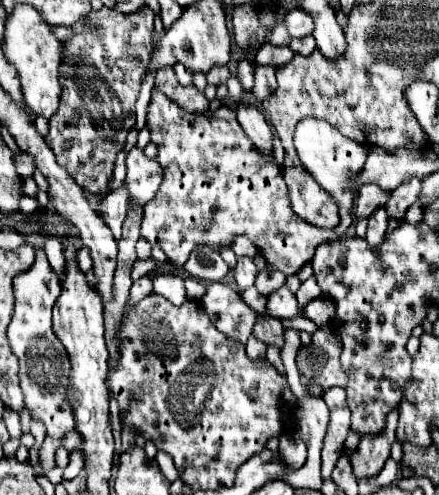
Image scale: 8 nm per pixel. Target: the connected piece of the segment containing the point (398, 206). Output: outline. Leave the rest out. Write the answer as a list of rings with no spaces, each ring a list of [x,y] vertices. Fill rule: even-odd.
[[[409,177],[405,179],[397,189],[393,189],[389,193],[389,201],[387,201],[387,213],[391,217],[405,217],[405,211],[419,199],[419,191],[421,191],[421,179],[417,177]]]

